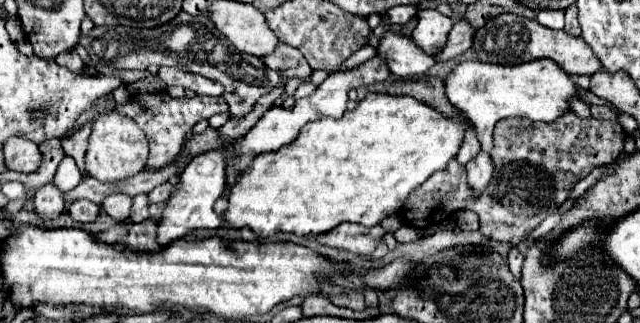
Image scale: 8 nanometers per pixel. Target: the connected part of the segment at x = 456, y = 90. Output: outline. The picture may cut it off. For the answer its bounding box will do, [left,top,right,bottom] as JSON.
[445,59,583,153]

